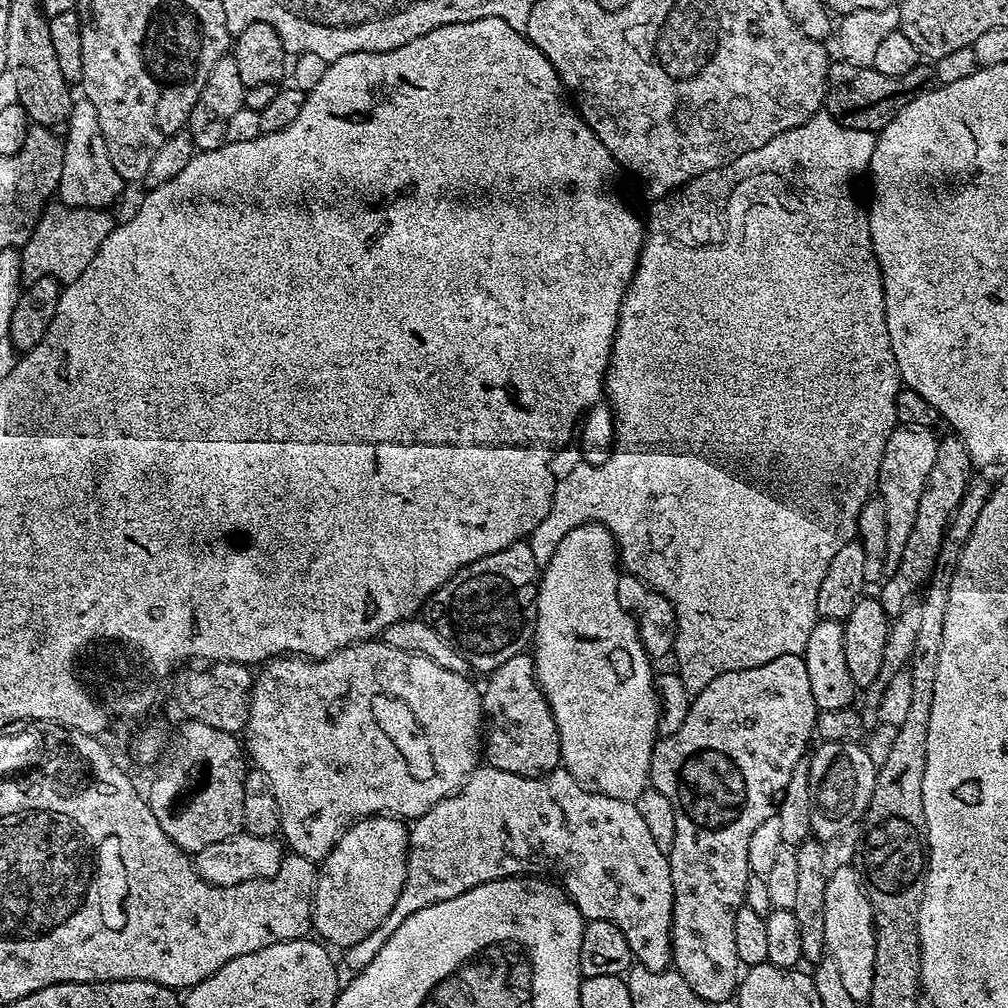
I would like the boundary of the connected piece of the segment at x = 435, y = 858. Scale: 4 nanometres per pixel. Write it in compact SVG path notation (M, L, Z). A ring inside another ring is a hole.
M563 766L538 777L477 767L456 795L447 796L411 821L406 882L398 902L394 902L394 910L386 918L388 932L394 934L410 914L458 898L458 894L474 890L474 886L507 876L544 873L568 893L585 921L614 922L626 934L635 963L655 972L665 971L672 964L672 879L667 855L650 838L650 829L633 801L610 798L585 788Z

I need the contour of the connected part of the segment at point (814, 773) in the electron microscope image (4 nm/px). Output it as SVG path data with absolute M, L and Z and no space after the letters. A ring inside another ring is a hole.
M826 740L817 743L811 749L806 763L812 799L810 802L812 836L823 842L834 838L834 834L838 834L841 830L846 830L846 826L860 824L870 802L870 794L874 794L877 770L870 760L865 745Z

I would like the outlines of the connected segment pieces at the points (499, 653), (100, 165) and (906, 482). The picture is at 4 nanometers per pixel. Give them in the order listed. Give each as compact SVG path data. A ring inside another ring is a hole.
M526 542L519 544L511 544L506 546L506 550L498 550L498 554L486 554L486 558L478 558L478 562L470 562L465 568L459 568L454 575L451 576L447 582L440 587L435 594L430 598L430 608L432 604L432 616L430 615L431 623L440 631L442 638L446 638L446 642L450 642L450 646L454 650L458 650L462 654L462 658L466 658L469 669L476 668L483 674L491 674L495 672L498 666L502 666L502 662L506 662L506 658L514 658L521 655L525 651L524 648L529 647L530 641L534 636L534 629L536 627L536 590L540 578L542 568L536 563L534 558L534 550L530 550L530 546Z
M83 98L73 99L72 109L66 121L68 133L63 133L64 157L62 158L62 178L58 189L59 203L71 208L103 208L107 209L126 188L126 182L114 170L114 162L110 162L110 154L106 154L106 138L102 138L102 126L98 126L98 114L94 111L94 102Z
M898 426L890 434L886 442L886 450L882 454L878 495L886 502L886 558L884 571L891 574L900 567L902 550L906 550L906 542L910 538L910 529L914 527L914 517L918 515L918 502L922 498L922 486L926 486L926 477L934 467L934 454L938 454L938 436L931 428L922 426Z

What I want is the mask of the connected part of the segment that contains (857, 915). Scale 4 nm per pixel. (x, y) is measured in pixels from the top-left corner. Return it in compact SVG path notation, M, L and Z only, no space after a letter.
M855 867L829 872L824 921L824 946L834 966L838 966L845 990L850 998L857 1002L866 1002L874 986L874 914L870 910L870 898L864 893L864 881Z

